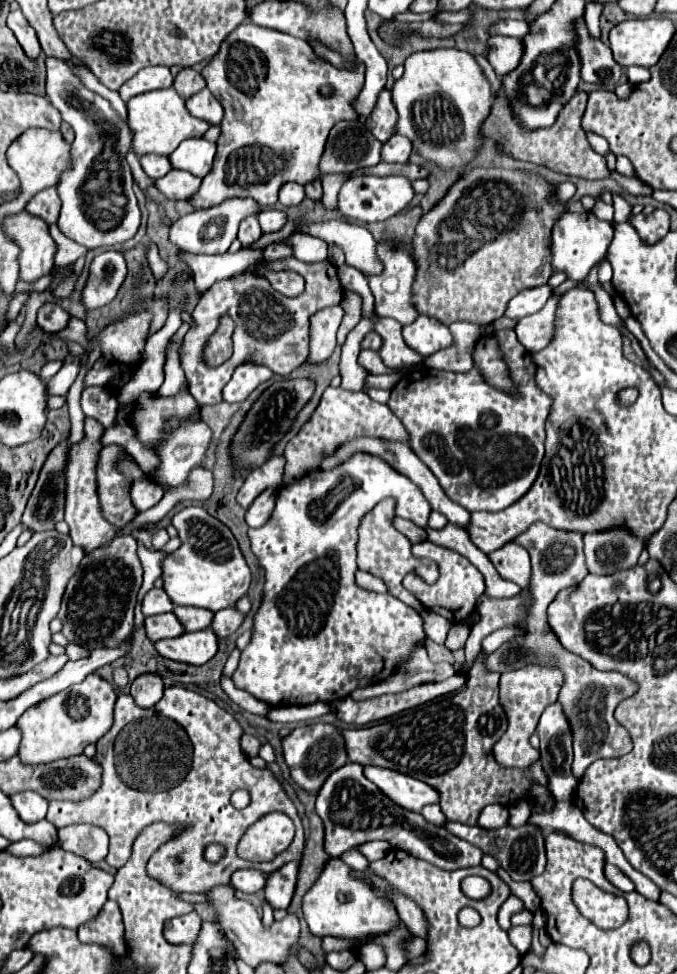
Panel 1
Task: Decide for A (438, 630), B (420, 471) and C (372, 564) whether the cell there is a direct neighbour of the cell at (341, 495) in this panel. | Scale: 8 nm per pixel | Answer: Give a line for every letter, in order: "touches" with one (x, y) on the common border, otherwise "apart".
A: touches (423, 625)
B: touches (391, 466)
C: touches (367, 514)

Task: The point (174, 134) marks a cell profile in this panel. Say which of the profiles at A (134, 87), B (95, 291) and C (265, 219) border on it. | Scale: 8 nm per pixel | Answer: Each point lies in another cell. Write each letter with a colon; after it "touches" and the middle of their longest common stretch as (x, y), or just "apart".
A: touches (149, 91)
B: apart
C: apart

